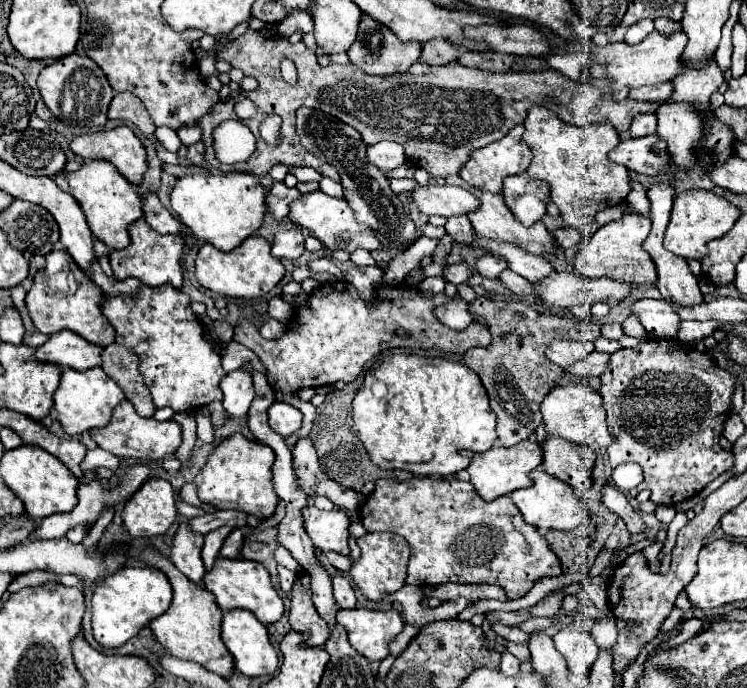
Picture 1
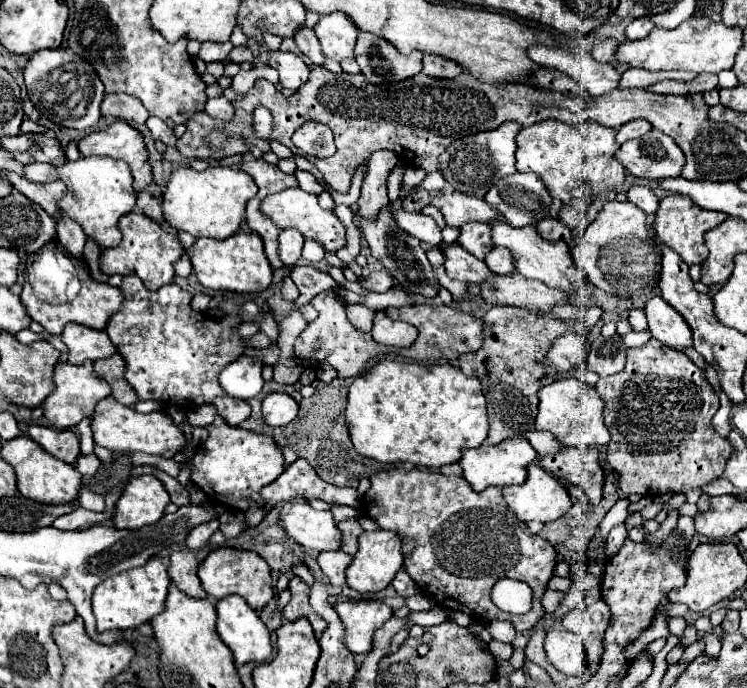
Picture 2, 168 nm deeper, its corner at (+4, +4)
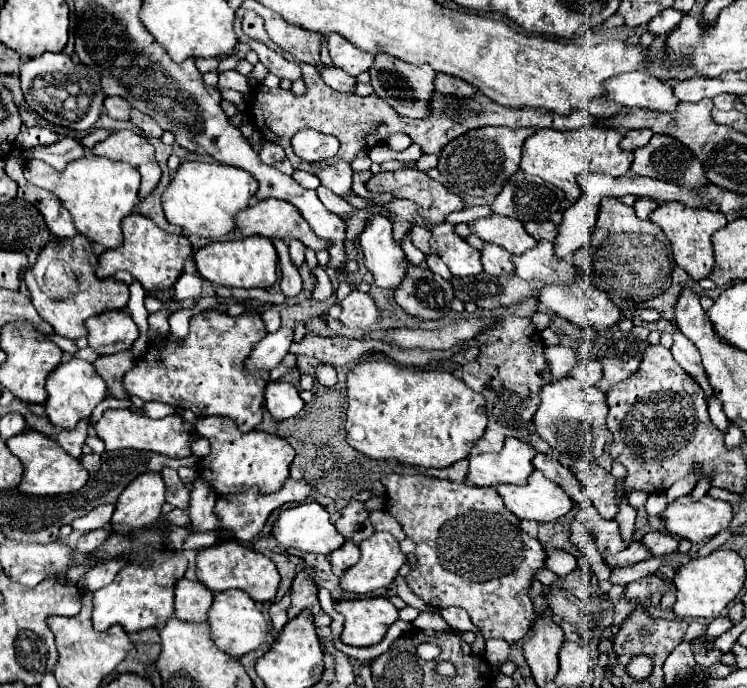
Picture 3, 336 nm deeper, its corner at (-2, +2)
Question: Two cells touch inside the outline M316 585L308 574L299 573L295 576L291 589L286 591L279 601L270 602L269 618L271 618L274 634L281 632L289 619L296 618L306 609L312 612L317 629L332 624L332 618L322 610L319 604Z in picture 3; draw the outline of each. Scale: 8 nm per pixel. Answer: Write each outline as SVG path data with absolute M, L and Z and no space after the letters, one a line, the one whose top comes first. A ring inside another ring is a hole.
M299 573L295 576L291 586L291 606L288 607L287 616L288 619L293 619L308 609L312 612L314 618L314 624L317 629L320 627L328 627L332 624L332 618L322 610L317 597L317 584L314 580L305 573Z
M289 590L284 593L284 596L279 601L270 602L269 618L271 618L272 632L274 634L281 632L286 623L289 622L287 611L288 607L291 606L291 595L292 591Z

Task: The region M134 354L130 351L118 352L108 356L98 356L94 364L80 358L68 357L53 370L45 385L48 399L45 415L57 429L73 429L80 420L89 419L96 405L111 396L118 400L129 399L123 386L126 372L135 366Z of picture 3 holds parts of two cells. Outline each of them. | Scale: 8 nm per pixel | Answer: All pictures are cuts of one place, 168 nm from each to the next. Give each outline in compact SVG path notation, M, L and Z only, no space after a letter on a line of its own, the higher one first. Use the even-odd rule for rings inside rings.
M130 351L118 352L108 356L98 356L94 361L94 368L106 383L109 395L118 400L129 399L123 386L126 372L135 366L134 354Z
M68 357L53 370L45 385L48 399L45 415L57 429L73 429L80 420L89 419L96 405L109 397L106 383L96 372L94 365L80 358Z

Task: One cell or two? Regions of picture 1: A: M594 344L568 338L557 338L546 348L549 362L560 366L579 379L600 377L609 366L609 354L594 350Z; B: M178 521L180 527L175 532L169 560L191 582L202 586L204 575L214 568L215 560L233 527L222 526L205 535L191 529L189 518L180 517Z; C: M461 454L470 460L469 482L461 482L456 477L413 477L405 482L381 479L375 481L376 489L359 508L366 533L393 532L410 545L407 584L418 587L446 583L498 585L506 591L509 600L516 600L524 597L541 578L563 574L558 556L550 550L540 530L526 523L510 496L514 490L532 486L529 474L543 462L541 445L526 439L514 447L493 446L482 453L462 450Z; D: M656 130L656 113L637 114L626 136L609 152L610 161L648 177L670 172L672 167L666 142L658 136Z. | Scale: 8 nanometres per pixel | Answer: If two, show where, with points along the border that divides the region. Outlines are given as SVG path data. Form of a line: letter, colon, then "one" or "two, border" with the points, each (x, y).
A: two, border (594, 351), (582, 359), (571, 363), (566, 369)
B: two, border (205, 535), (200, 556), (206, 571)
C: two, border (469, 482), (475, 491), (486, 500), (494, 499), (499, 495), (509, 495)
D: two, border (655, 133), (640, 137), (626, 136)

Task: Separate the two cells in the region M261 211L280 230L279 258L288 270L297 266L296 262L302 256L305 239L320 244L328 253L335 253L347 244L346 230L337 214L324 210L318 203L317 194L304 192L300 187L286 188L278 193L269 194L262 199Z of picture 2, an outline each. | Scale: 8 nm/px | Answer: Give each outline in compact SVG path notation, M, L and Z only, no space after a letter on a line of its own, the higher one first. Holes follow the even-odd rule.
M300 187L286 188L275 194L269 194L262 199L261 203L262 214L273 222L279 230L287 228L295 228L307 240L313 240L324 248L328 253L335 253L340 250L346 243L346 230L342 222L337 218L337 214L324 210L318 203L317 194L309 194L304 192Z
M287 228L280 231L279 258L288 270L297 266L296 262L302 256L304 242L304 235L295 230L295 228Z

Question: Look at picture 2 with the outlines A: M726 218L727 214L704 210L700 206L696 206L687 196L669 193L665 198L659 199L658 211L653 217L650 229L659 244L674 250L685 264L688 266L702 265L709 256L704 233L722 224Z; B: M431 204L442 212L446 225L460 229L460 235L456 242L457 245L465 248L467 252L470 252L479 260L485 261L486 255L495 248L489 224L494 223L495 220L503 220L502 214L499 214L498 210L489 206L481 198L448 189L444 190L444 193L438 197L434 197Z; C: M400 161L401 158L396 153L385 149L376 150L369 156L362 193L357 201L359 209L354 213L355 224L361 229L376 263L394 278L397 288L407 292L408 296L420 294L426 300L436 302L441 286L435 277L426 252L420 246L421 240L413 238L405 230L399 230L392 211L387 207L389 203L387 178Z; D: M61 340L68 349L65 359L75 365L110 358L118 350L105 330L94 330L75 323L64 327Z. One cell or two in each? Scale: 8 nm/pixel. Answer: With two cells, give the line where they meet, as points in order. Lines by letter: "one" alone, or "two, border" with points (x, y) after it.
A: one
B: two, border (488, 225), (480, 221), (469, 221), (459, 228)
C: two, border (386, 207), (375, 216), (373, 221), (355, 212)
D: one

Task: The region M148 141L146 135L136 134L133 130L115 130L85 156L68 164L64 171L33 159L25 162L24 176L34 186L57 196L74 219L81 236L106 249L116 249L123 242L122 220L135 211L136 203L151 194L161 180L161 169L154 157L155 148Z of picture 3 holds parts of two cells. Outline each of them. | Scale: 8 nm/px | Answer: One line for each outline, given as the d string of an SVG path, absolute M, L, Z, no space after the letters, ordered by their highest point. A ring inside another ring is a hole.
M120 129L111 132L106 140L98 142L90 150L93 156L129 162L137 168L141 176L139 201L151 194L161 180L161 169L154 157L155 148L148 141L146 135L136 134L129 129Z
M90 151L82 158L73 160L64 171L55 170L42 160L27 160L24 176L28 182L44 188L57 196L74 219L76 230L88 240L102 244L106 249L116 249L123 242L122 220L135 211L139 201L141 176L129 162L109 160L93 156Z

